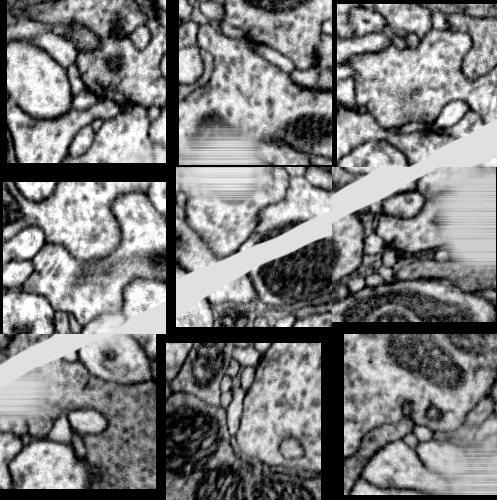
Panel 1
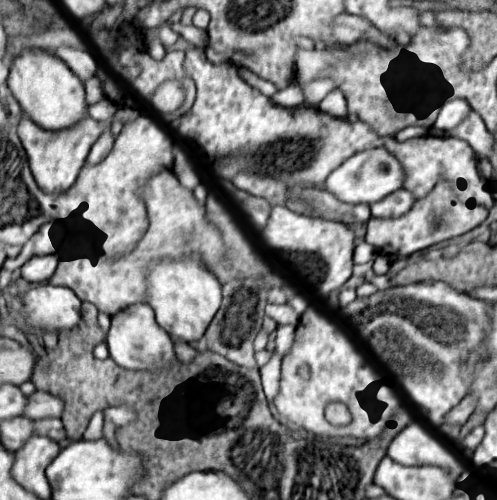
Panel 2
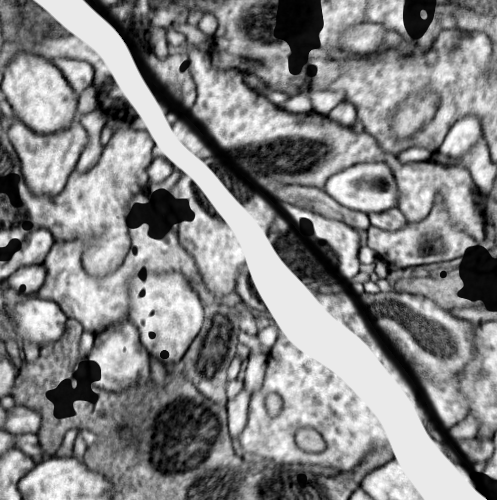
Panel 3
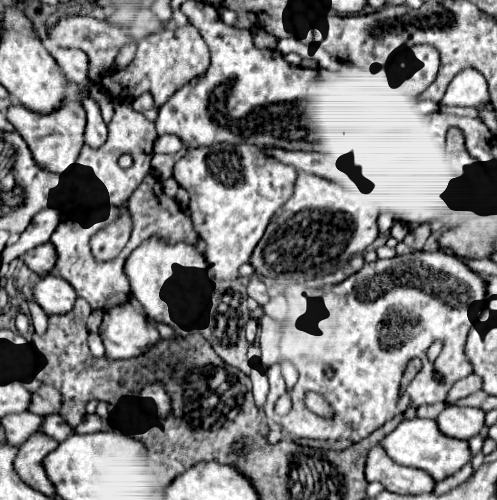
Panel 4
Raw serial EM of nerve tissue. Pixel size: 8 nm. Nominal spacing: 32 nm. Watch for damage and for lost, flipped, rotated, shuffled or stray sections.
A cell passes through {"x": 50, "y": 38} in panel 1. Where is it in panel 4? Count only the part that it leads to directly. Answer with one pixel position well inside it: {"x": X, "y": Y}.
{"x": 73, "y": 64}

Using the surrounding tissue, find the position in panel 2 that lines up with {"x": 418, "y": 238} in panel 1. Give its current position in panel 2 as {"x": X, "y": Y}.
{"x": 412, "y": 239}

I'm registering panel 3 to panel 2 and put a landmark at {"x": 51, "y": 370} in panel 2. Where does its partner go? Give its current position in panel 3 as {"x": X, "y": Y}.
{"x": 30, "y": 386}

